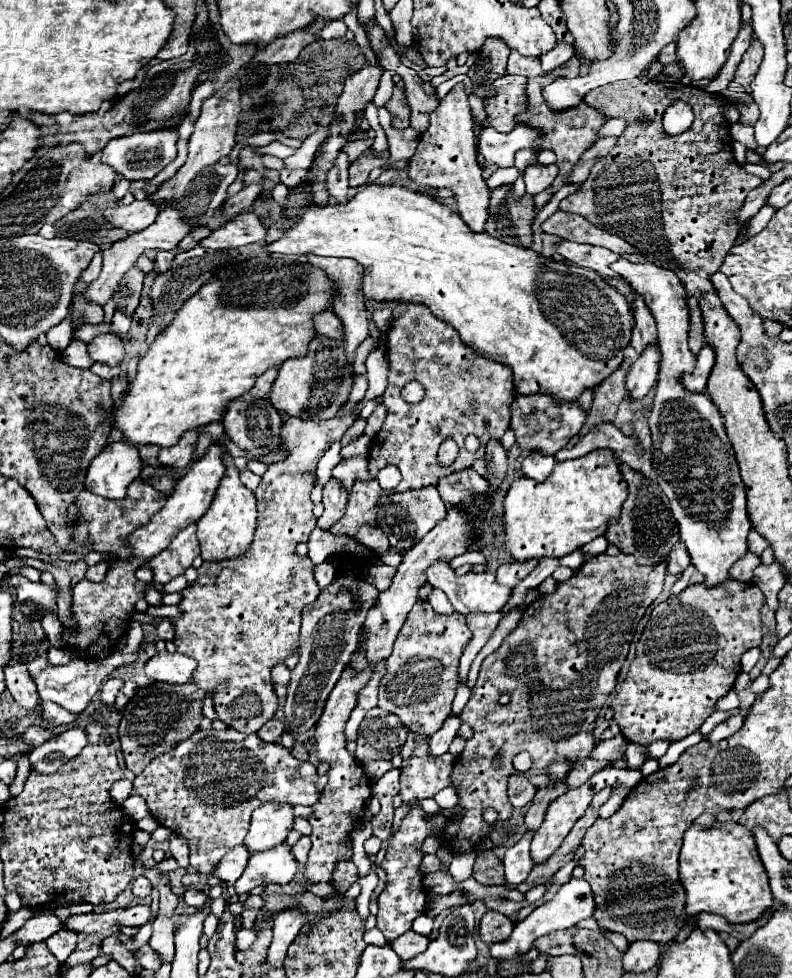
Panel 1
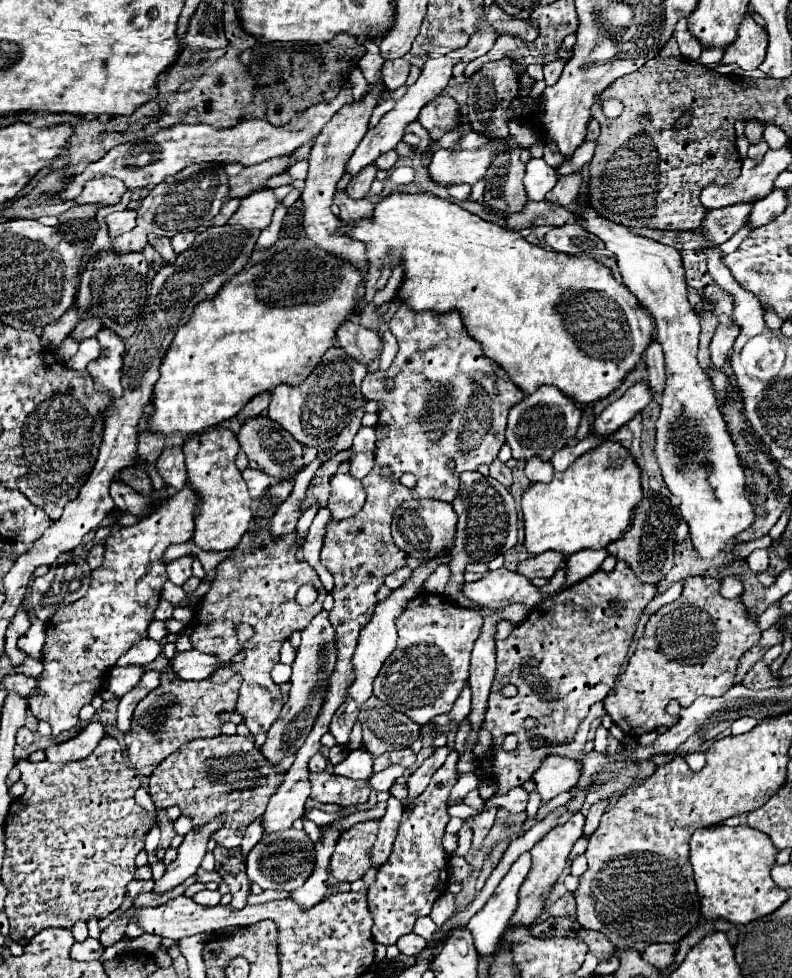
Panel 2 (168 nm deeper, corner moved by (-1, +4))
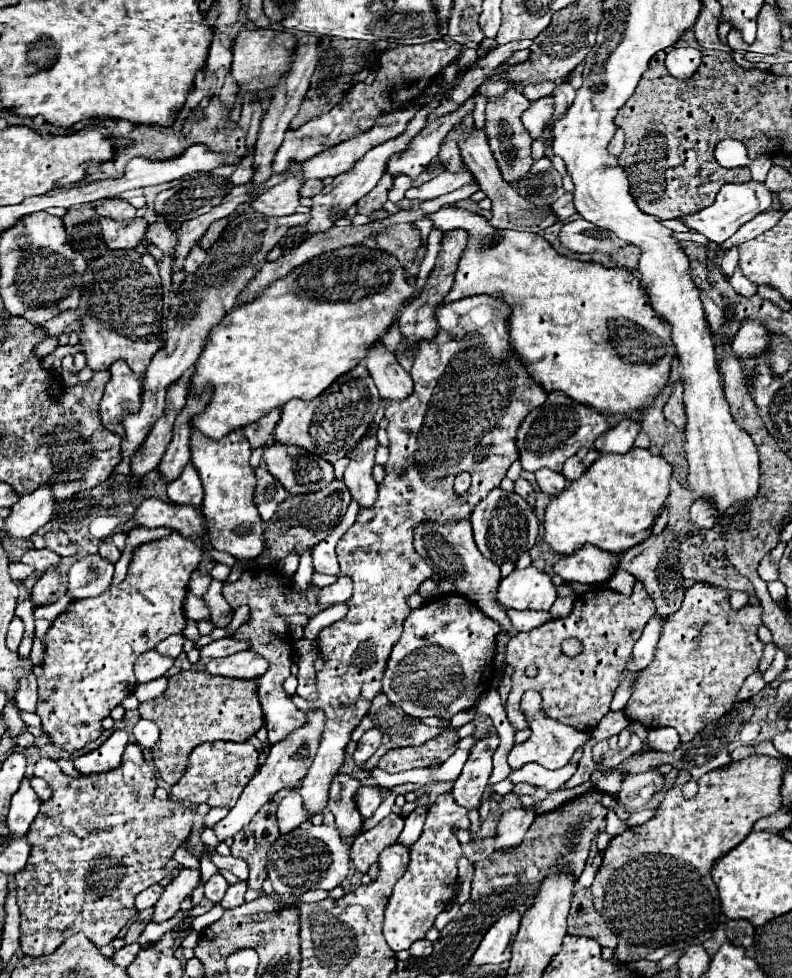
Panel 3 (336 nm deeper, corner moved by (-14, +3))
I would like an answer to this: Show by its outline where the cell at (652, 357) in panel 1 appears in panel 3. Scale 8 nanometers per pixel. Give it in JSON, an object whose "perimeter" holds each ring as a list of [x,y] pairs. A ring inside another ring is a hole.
{"perimeter":[[[626,418],[622,422],[618,422],[616,426],[608,428],[604,434],[600,434],[594,442],[594,448],[600,452],[624,454],[632,448],[638,432],[640,432],[640,422]]]}

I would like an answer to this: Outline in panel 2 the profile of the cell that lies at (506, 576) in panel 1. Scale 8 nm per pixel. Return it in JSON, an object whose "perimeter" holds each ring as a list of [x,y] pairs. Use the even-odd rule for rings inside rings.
{"perimeter":[[[545,551],[541,555],[521,561],[517,567],[517,573],[523,573],[529,579],[533,579],[533,577],[551,579],[557,569],[567,569],[567,557],[561,557],[561,553]]]}

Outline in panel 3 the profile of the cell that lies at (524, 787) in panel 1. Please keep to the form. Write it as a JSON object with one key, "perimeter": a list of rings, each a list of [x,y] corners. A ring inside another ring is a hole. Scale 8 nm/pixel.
{"perimeter":[[[524,806],[518,810],[508,810],[500,816],[496,828],[496,850],[506,850],[510,846],[518,846],[536,818],[534,806]]]}

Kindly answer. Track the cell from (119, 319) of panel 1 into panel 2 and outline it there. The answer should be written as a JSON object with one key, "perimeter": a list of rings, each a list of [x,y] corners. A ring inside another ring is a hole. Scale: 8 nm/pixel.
{"perimeter":[[[101,329],[97,341],[101,343],[101,355],[87,365],[87,371],[91,373],[97,391],[109,393],[113,399],[119,399],[123,393],[119,379],[121,379],[125,343],[111,329]]]}

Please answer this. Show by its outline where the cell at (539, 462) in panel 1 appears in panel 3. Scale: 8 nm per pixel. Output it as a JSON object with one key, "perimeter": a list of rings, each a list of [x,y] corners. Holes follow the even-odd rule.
{"perimeter":[[[542,468],[536,472],[536,482],[540,486],[540,490],[544,490],[546,494],[554,496],[558,494],[562,488],[568,486],[568,480],[560,474],[560,472],[554,472],[550,468]]]}

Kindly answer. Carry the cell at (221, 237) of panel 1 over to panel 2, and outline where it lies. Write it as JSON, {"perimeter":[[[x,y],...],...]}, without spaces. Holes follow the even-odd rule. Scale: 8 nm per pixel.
{"perimeter":[[[261,189],[245,199],[241,199],[239,209],[229,219],[231,225],[241,225],[247,229],[265,229],[271,223],[271,215],[279,199],[275,197],[273,189]]]}

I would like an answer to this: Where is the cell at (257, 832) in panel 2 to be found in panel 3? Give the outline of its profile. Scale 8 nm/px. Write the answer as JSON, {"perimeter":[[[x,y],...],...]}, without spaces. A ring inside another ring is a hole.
{"perimeter":[[[294,792],[294,794],[280,800],[278,810],[276,810],[276,818],[278,818],[280,834],[284,834],[284,832],[298,828],[304,820],[310,818],[310,814],[306,814],[302,810],[302,798],[298,798],[298,794]]]}

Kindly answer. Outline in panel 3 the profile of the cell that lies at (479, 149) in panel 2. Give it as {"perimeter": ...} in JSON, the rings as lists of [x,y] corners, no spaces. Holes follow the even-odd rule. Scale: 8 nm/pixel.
{"perimeter":[[[462,166],[456,174],[444,170],[442,174],[434,176],[434,178],[428,180],[426,184],[422,184],[422,186],[418,186],[418,188],[410,188],[410,190],[406,192],[406,198],[408,198],[408,200],[420,200],[420,202],[424,202],[424,200],[434,200],[434,198],[438,198],[438,196],[444,196],[444,194],[448,194],[448,192],[454,192],[454,190],[470,184],[470,182],[474,182],[474,176],[470,174],[470,170],[466,170],[466,166]]]}

